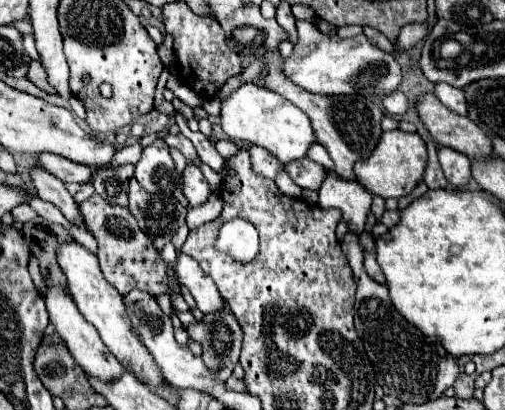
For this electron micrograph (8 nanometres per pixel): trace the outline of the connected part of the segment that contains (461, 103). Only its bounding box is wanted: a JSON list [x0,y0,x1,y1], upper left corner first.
[434,83,468,115]

